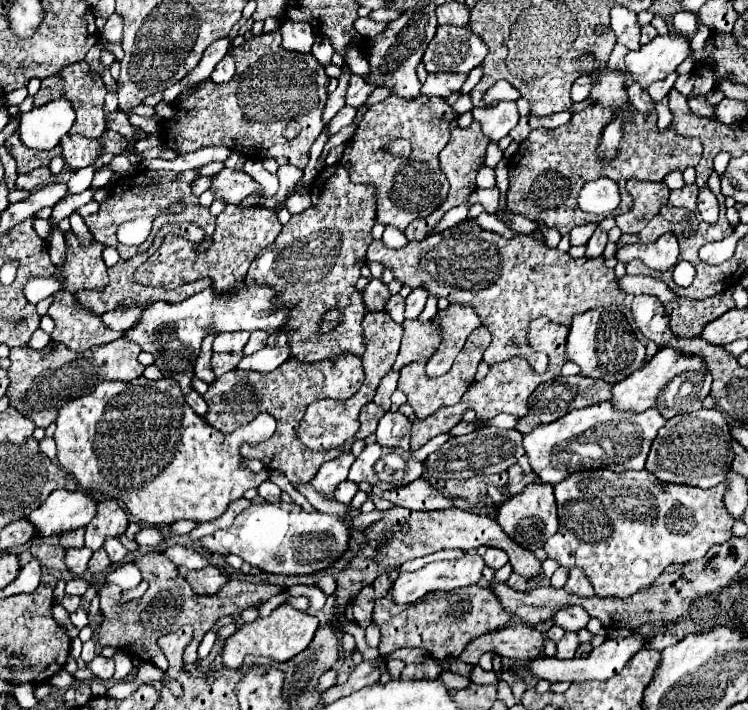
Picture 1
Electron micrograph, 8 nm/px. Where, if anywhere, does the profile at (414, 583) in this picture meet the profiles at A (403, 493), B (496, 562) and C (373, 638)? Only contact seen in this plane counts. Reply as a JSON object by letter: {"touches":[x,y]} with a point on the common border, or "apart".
{"A":"apart","B":{"touches":[480,556]},"C":"apart"}

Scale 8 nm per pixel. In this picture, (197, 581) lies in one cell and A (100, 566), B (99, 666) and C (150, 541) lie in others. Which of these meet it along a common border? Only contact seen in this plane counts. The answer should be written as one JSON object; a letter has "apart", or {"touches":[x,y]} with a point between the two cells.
{"A":"apart","B":"apart","C":"apart"}

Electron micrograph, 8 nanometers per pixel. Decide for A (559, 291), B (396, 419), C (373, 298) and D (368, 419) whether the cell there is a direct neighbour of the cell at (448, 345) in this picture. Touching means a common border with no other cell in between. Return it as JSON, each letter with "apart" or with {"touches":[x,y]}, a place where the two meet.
{"A":{"touches":[471,308]},"B":"apart","C":"apart","D":"apart"}

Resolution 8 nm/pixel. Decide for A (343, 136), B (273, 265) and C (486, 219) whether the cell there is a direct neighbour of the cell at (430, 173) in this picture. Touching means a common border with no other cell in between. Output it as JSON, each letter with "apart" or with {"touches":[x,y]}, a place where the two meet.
{"A":{"touches":[352,136]},"B":{"touches":[362,184]},"C":"apart"}

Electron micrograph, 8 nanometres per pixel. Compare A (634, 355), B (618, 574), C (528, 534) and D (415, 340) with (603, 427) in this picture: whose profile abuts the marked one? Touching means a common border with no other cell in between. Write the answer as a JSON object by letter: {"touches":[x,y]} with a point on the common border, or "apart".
{"A":"apart","B":{"touches":[598,468]},"C":{"touches":[546,483]},"D":"apart"}

